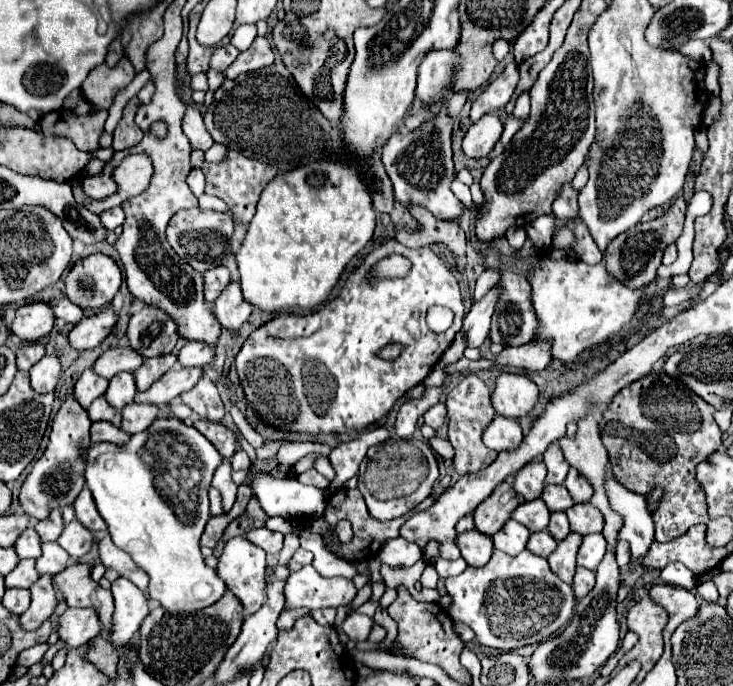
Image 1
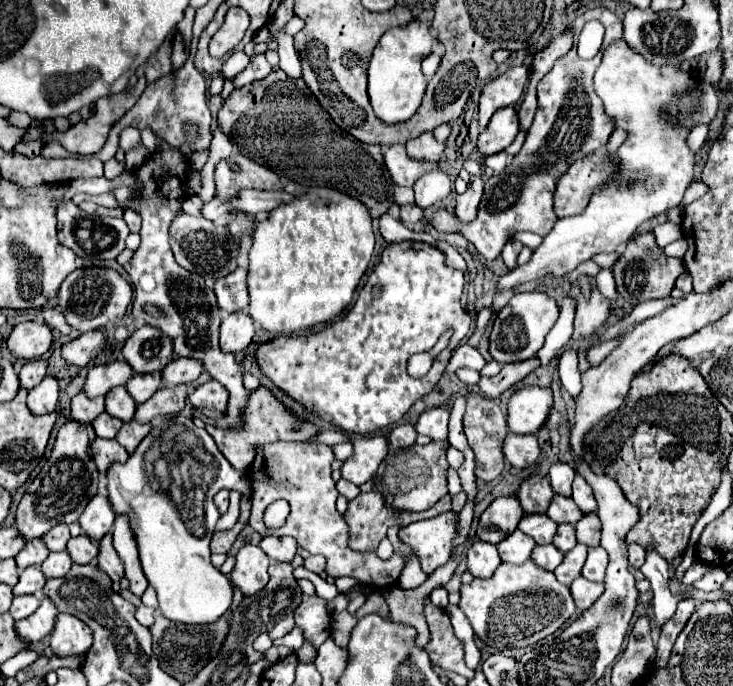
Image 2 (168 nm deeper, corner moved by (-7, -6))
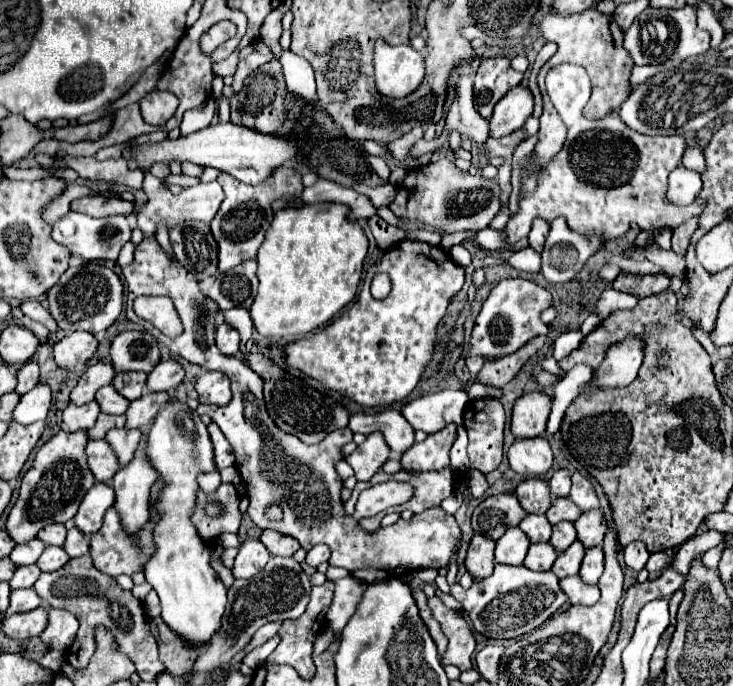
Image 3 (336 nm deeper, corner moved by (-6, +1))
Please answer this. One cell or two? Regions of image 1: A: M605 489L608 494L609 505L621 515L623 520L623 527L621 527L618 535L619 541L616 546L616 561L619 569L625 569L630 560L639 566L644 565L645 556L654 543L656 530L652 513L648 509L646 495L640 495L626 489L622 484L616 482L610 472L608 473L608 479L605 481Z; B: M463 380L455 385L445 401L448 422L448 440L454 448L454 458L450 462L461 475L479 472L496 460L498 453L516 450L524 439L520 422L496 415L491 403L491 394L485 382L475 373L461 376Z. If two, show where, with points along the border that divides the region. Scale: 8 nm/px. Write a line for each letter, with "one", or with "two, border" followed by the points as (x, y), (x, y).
A: two, border (619, 540), (625, 540), (628, 543), (630, 559)
B: two, border (496, 415), (483, 431), (481, 440), (488, 447), (498, 452)

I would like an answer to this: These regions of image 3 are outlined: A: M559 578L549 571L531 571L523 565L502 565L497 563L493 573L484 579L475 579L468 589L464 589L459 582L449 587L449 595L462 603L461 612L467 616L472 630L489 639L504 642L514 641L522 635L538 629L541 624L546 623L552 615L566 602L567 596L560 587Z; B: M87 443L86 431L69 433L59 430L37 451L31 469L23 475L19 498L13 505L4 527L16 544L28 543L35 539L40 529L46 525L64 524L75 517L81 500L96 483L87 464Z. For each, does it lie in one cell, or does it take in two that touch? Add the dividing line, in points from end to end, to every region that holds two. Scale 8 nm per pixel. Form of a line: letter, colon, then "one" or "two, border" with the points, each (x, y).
A: one
B: one

